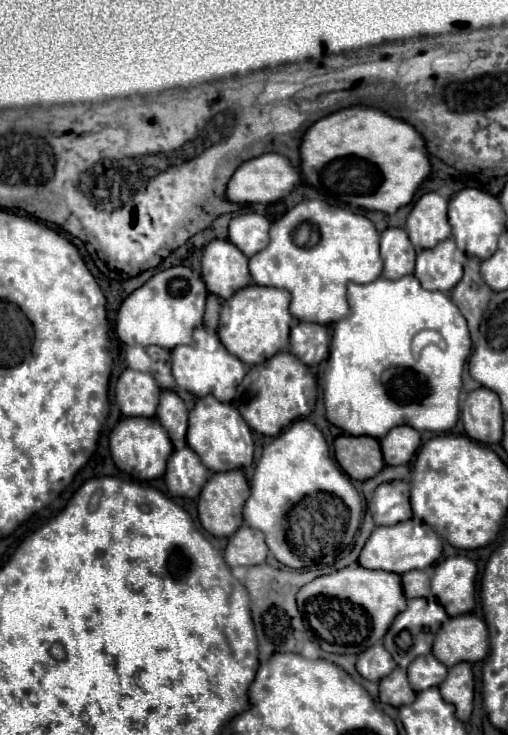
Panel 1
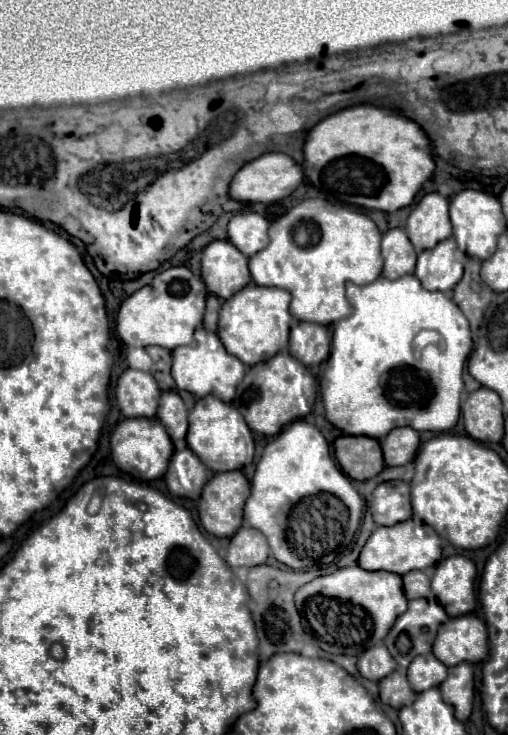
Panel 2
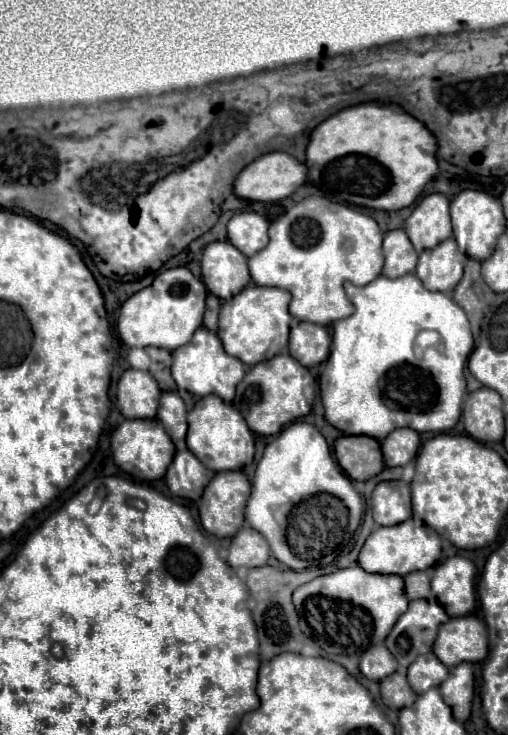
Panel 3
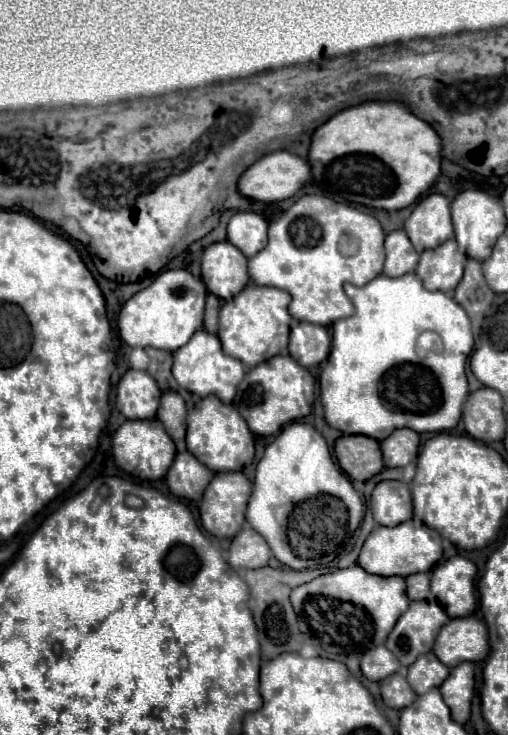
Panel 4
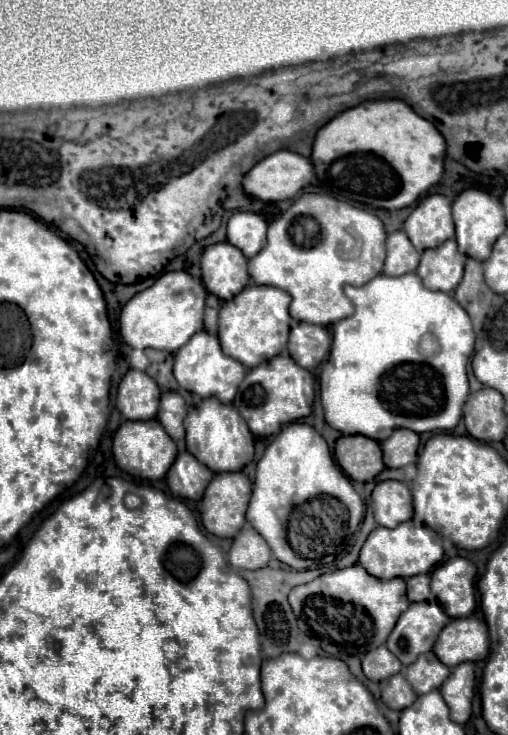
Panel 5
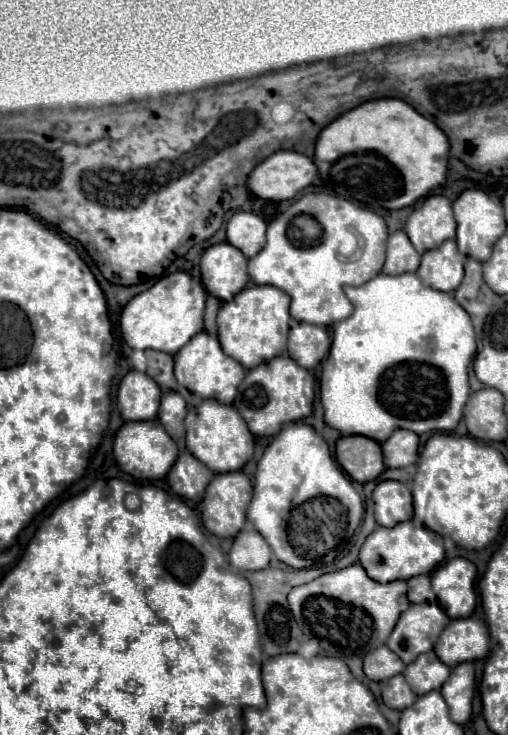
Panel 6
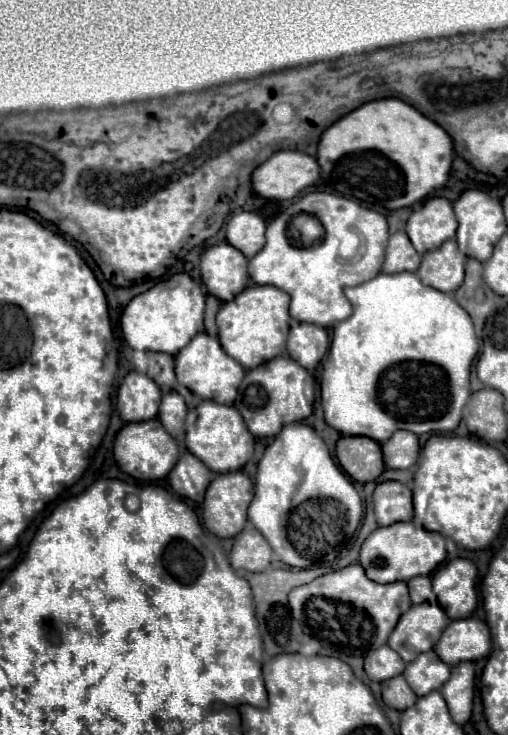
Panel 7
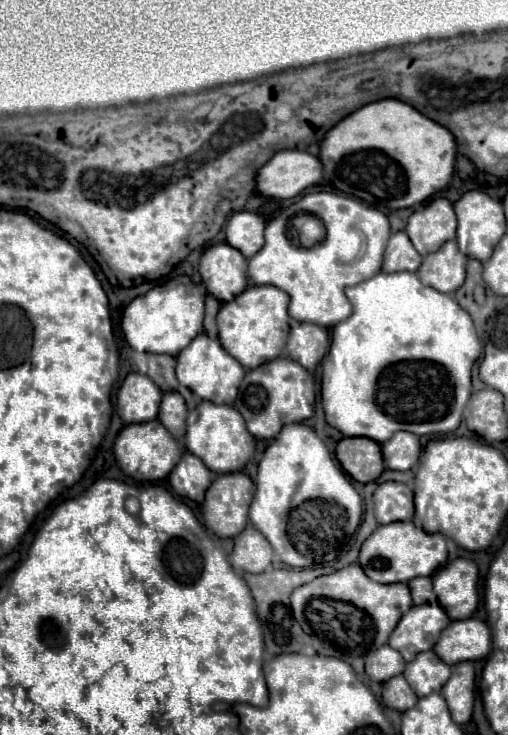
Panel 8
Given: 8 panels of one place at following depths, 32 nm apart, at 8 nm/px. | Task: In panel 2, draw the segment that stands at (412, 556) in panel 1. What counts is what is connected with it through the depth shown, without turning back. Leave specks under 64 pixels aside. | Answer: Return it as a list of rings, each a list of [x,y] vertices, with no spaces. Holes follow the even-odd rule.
[[[409,519],[394,526],[378,526],[364,544],[358,564],[366,570],[384,570],[402,576],[410,570],[424,570],[428,566],[434,566],[440,560],[440,556],[440,536],[428,524],[416,524],[413,519]]]

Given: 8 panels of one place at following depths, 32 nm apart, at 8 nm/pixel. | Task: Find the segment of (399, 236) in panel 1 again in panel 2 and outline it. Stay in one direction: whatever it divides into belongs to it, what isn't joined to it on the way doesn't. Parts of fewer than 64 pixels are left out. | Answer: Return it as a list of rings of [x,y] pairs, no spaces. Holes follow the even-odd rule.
[[[392,228],[382,236],[382,258],[384,278],[396,280],[404,274],[412,274],[416,266],[416,250],[402,228]]]

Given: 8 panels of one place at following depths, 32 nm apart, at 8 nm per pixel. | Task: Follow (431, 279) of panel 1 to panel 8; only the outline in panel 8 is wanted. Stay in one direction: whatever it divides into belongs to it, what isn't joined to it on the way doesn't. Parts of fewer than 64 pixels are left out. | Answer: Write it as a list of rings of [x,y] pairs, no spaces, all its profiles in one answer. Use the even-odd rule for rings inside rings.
[[[448,240],[440,250],[426,254],[418,276],[422,284],[438,292],[456,292],[464,284],[466,256],[456,248],[456,240]]]

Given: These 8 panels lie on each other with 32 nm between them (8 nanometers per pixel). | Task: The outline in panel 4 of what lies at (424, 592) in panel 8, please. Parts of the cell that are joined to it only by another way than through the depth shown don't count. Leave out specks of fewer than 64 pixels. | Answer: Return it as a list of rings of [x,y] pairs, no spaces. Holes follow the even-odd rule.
[[[418,572],[406,576],[406,592],[410,600],[428,600],[432,596],[430,592],[430,574],[428,572]]]

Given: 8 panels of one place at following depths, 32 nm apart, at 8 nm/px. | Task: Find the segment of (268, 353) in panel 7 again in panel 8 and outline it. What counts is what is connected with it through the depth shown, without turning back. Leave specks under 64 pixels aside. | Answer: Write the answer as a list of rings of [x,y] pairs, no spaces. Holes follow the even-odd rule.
[[[250,286],[236,300],[222,304],[216,324],[220,330],[220,344],[244,368],[258,368],[282,354],[288,338],[288,294],[272,286]]]

